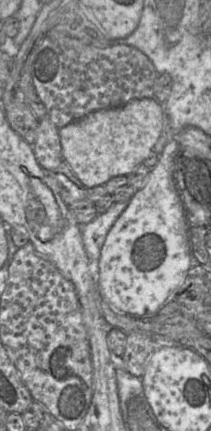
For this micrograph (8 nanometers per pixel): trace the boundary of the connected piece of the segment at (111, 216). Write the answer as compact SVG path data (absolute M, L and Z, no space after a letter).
M129 201L114 202L107 211L98 214L92 221L81 226L83 245L94 267L107 233L128 203Z

